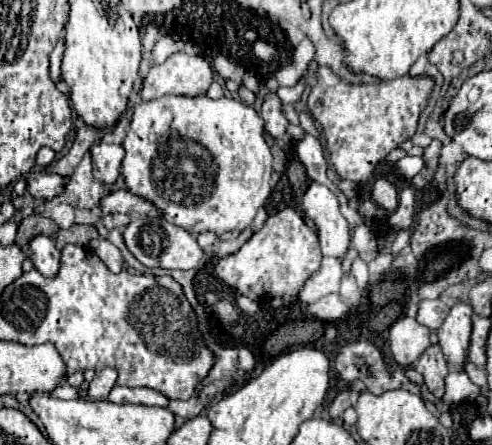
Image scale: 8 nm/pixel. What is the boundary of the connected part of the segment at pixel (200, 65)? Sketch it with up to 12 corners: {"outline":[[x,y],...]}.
{"outline":[[172,53],[150,67],[140,97],[204,95],[206,57]]}

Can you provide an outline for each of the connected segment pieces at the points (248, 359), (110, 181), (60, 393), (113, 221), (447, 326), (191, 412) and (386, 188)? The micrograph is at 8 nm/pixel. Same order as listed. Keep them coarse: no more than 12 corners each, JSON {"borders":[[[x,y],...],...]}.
{"borders":[[[240,347],[240,369],[252,371],[256,363],[248,347]],[[96,143],[94,179],[114,185],[124,159],[122,145]],[[68,383],[52,389],[50,395],[58,399],[86,397],[86,391],[78,393]],[[122,213],[104,215],[102,221],[108,229],[124,229],[130,215]],[[456,303],[436,331],[444,357],[464,371],[470,305]],[[198,395],[170,401],[168,409],[184,419],[198,417],[204,403]],[[376,177],[372,201],[384,211],[396,211],[398,187]]]}

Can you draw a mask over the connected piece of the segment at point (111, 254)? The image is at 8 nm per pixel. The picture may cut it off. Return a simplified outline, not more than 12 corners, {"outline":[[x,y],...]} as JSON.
{"outline":[[90,239],[92,253],[112,273],[122,271],[122,253],[114,243]]}

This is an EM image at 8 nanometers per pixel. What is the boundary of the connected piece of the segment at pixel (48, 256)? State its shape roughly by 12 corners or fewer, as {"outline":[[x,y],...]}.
{"outline":[[46,235],[30,241],[30,261],[44,277],[54,277],[60,251]]}

